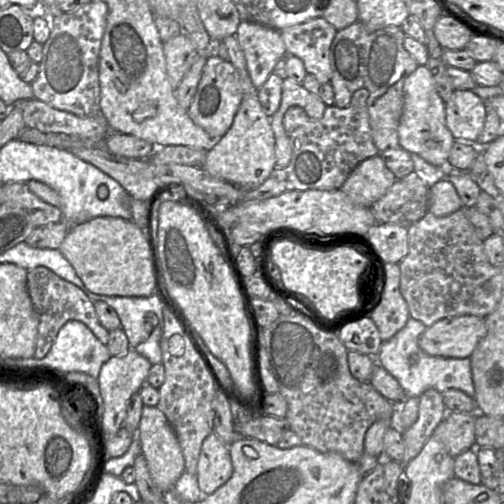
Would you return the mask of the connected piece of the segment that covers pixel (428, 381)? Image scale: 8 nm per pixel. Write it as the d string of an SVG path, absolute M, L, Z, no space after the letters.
M410 317L406 325L392 338L383 341L376 362L385 368L400 384L405 397L420 397L427 389L433 388L440 393L448 389L459 389L468 396L475 395L475 388L471 371L471 359L431 356L418 345L419 336L426 330L426 326Z

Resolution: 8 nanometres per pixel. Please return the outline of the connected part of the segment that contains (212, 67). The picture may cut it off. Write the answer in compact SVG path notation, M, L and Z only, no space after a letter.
M211 55L203 68L197 91L187 112L193 122L212 138L220 139L231 128L242 101L242 88L237 69L228 60Z

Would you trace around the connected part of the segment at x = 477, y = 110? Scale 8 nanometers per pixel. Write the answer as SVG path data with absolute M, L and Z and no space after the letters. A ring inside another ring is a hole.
M454 90L445 102L446 125L455 139L476 144L489 112L487 102L472 90Z

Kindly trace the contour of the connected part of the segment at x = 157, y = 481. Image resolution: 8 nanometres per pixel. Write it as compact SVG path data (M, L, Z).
M143 406L137 438L154 485L162 493L172 490L178 478L185 471L184 457L174 430L157 406Z

